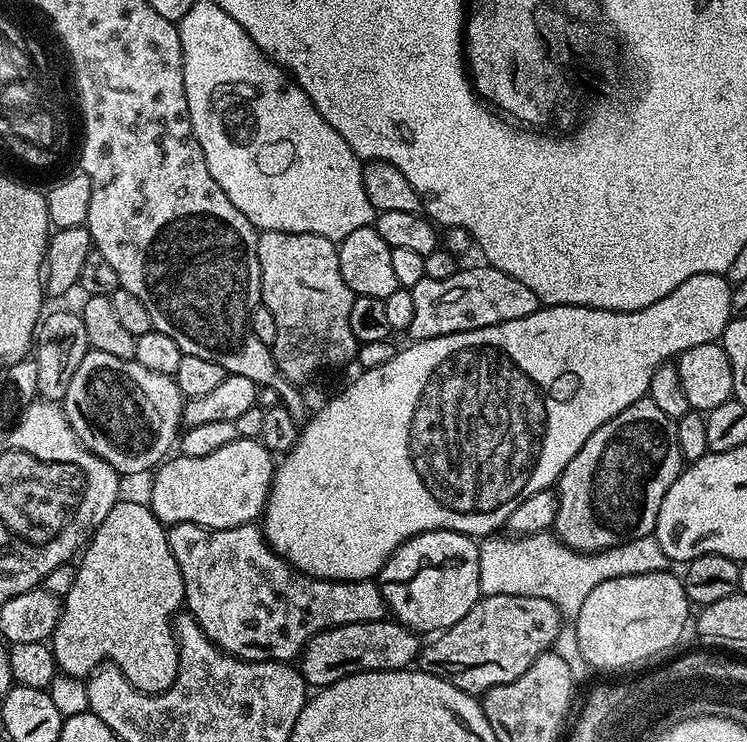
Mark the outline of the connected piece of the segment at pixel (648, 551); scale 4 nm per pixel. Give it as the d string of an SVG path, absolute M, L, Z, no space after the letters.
M551 531L529 536L493 534L481 539L479 545L478 578L483 595L514 594L546 598L556 604L564 618L575 618L590 590L594 590L598 582L612 578L612 572L628 573L628 568L640 568L640 574L646 574L644 568L653 568L656 572L656 564L663 564L666 569L670 564L669 560L660 560L662 546L656 548L657 544L652 544L652 535L628 540L601 552L575 552L557 540Z

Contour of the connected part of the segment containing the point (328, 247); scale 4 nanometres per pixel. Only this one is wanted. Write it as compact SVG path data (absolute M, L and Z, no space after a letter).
M260 232L258 235L260 299L274 314L278 334L271 350L276 365L289 382L304 386L311 376L327 368L352 364L358 347L350 330L350 306L354 294L342 278L337 245L318 234Z

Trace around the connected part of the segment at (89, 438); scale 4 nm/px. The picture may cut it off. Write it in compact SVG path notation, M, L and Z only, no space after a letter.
M89 350L78 365L74 378L70 378L70 387L66 389L62 407L66 422L70 422L70 430L78 434L82 446L106 461L121 477L128 478L139 472L151 473L173 451L182 432L185 399L173 377L146 370L146 366L136 359L114 358L114 354Z

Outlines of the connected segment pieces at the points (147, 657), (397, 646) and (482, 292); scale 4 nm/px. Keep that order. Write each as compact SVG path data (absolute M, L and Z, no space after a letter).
M121 499L110 514L102 518L92 539L85 543L76 564L74 586L70 586L70 594L62 597L58 626L50 637L57 669L66 676L87 678L105 662L117 664L125 678L138 690L164 692L176 681L180 669L180 645L176 642L174 617L183 604L182 574L178 570L178 562L174 562L165 525L147 503Z
M395 619L354 622L346 626L333 626L310 638L298 657L298 667L304 675L304 683L319 690L350 674L411 668L417 663L421 647L421 637L406 625L396 623Z
M491 266L458 270L450 278L424 276L414 286L414 322L410 322L407 335L412 340L438 338L446 334L458 334L466 330L478 330L482 326L494 326L498 322L514 322L514 318L526 318L542 307L540 299L522 286L518 278L510 278L502 270Z

